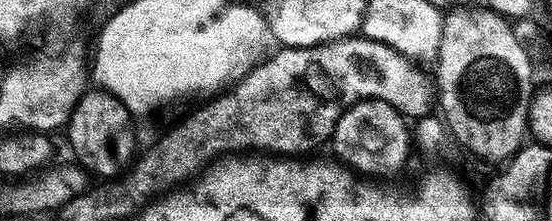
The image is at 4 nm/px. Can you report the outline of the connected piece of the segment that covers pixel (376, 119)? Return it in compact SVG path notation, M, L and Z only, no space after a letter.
M362 99L346 107L335 122L330 146L342 165L367 178L383 178L397 173L411 153L411 132L404 115L392 105L375 99Z

